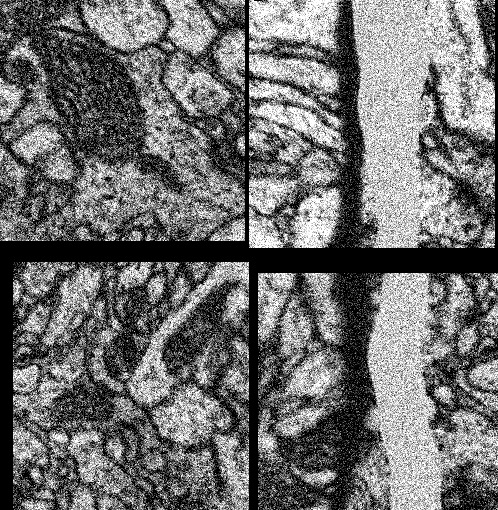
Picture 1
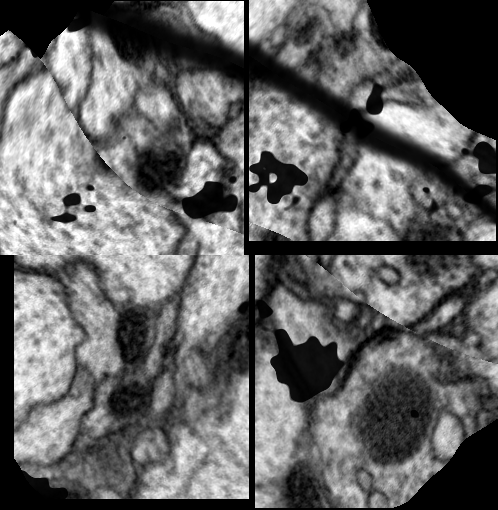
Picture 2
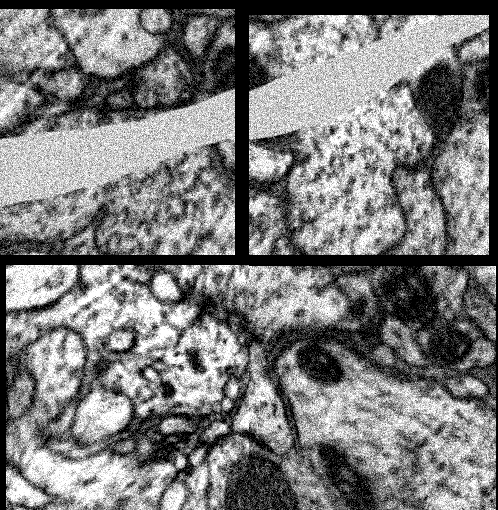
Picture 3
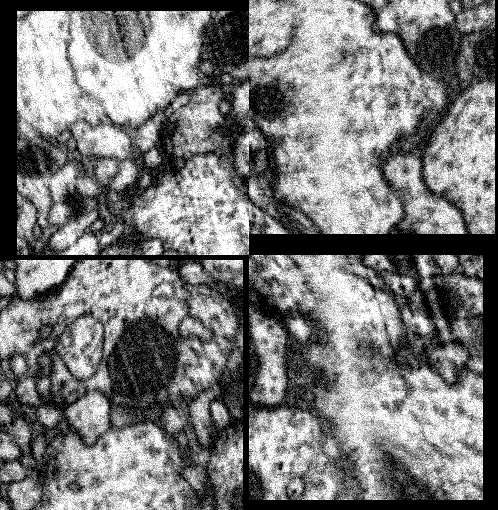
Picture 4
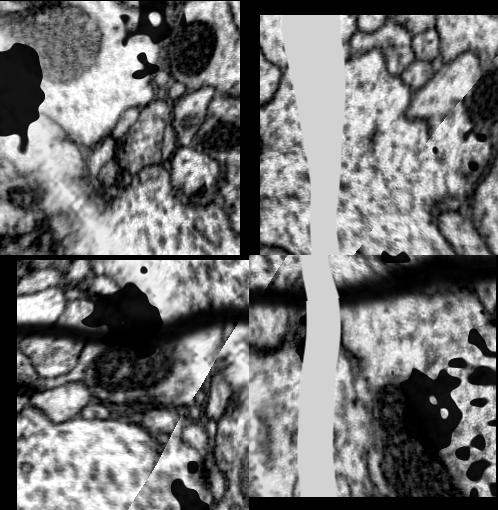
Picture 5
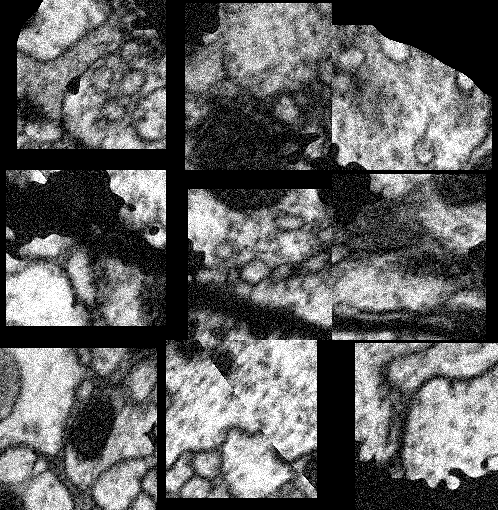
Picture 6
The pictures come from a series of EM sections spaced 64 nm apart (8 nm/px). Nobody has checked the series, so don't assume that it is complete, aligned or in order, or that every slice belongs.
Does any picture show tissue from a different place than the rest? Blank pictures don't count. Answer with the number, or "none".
1

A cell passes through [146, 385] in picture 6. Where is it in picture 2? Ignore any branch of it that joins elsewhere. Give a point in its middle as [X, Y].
[157, 103]

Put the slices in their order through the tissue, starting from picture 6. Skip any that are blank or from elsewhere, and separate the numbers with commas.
6, 4, 5, 2, 3

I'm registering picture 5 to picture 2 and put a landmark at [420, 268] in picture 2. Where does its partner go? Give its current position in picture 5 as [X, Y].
[158, 358]

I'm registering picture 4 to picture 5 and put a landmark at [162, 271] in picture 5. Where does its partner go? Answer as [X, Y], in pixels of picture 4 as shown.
[193, 232]

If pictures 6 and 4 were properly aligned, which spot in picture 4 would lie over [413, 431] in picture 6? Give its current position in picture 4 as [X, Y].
[447, 132]

